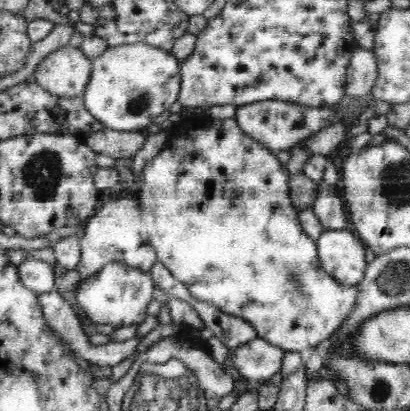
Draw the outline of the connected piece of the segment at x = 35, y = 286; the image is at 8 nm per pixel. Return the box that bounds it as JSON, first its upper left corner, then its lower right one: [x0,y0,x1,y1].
[17,256,55,295]

